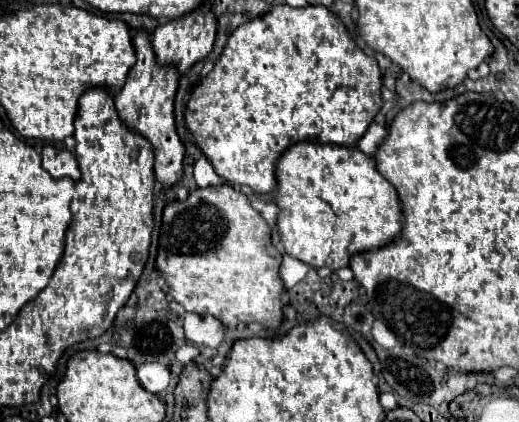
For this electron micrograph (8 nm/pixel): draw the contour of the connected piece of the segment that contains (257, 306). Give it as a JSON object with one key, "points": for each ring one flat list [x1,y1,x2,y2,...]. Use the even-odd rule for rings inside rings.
{"points":[[223,183,219,187,205,187,205,189,195,189,189,193,189,197,185,201,171,201,165,205,163,209,163,223,161,223,161,233,159,233,159,249,157,249,157,259,155,259,155,271,159,271,165,279,165,283,169,285,169,293,173,297,175,303,179,303,185,311,197,313,197,315,213,315,215,319,219,319,225,327,237,327,239,323,249,325,249,323,261,323,269,329,275,329,281,325,283,319,283,301,281,295,285,293,285,287,279,279,279,267,281,267,281,253,271,245,271,227,265,223,265,219,251,207,249,199,239,193,237,189,233,189,231,185]]}

